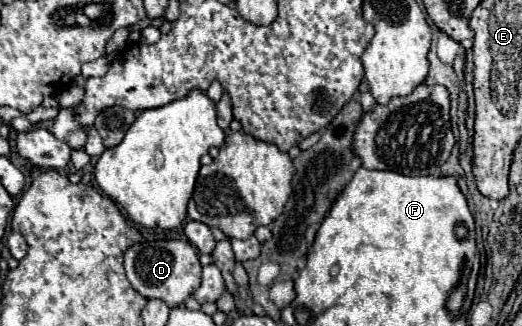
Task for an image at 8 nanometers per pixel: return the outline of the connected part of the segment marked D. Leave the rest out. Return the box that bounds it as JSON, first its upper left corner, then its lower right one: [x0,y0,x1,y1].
[124,239,202,307]

